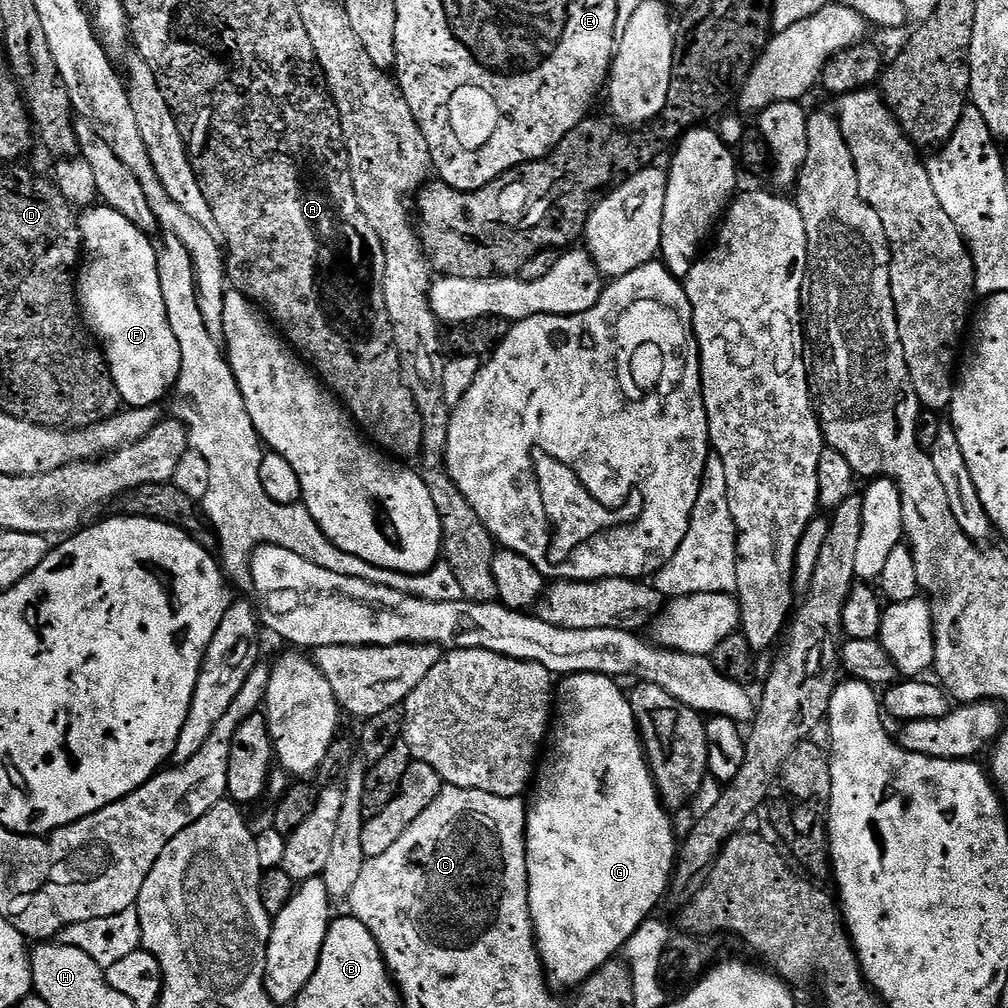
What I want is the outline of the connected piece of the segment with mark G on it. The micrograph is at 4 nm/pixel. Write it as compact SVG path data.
M576 672L573 676L563 677L555 685L554 715L551 717L546 743L542 748L542 759L535 769L536 793L532 796L532 804L530 800L527 805L528 825L524 831L524 841L528 855L528 909L532 915L532 930L536 933L536 948L540 952L540 960L544 963L547 979L557 989L575 989L595 974L603 964L613 959L617 955L616 951L619 953L625 947L628 939L642 926L644 920L656 912L655 908L659 906L664 891L669 891L670 881L674 876L674 865L677 863L678 837L672 833L673 817L660 803L660 793L657 792L652 772L648 769L648 758L644 755L640 731L636 729L636 719L628 696L616 684L619 683L611 676Z

